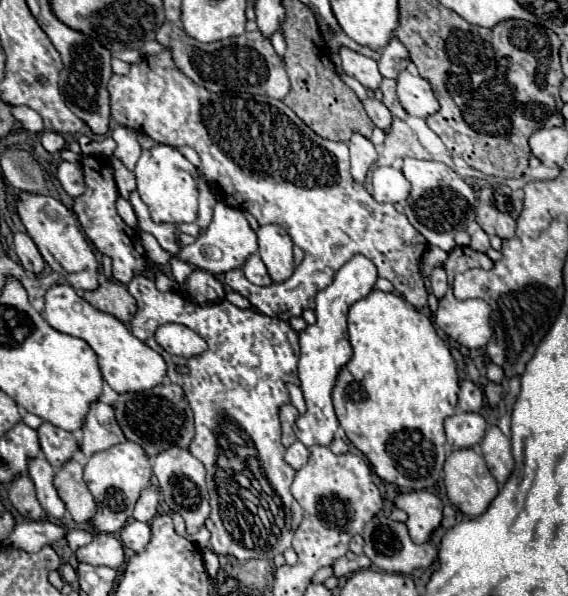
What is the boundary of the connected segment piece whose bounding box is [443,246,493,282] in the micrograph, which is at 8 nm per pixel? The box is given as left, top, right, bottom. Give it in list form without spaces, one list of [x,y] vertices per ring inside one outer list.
[[[455,246],[443,264],[443,268],[447,270],[449,282],[453,282],[455,274],[465,272],[469,268],[491,268],[491,266],[493,266],[493,260],[487,254],[475,252],[469,246]]]

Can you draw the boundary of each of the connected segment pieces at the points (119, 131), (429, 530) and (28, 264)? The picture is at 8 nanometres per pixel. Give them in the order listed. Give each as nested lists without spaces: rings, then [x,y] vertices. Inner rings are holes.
[[[115,128],[113,130],[113,140],[117,142],[117,148],[113,152],[113,158],[121,160],[125,166],[135,166],[137,158],[141,156],[141,144],[139,144],[139,134],[133,128]]]
[[[411,490],[395,496],[393,504],[407,514],[407,530],[415,544],[431,540],[443,518],[443,502],[429,490]]]
[[[17,232],[15,234],[15,252],[21,260],[21,266],[27,270],[27,272],[33,272],[33,274],[39,274],[43,268],[45,268],[45,262],[35,246],[35,242],[23,234],[23,232]]]

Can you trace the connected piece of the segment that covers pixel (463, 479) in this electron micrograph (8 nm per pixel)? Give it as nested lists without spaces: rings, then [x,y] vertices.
[[[471,448],[455,450],[447,456],[447,460],[445,460],[445,490],[447,490],[449,502],[467,516],[481,516],[489,508],[491,500],[495,500],[495,496],[499,494],[499,486],[497,486],[495,478],[491,476],[483,456]]]

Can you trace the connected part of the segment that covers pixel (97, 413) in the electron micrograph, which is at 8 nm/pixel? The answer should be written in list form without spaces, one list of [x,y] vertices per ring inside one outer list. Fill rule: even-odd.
[[[95,400],[89,406],[89,412],[83,420],[81,426],[81,442],[79,442],[79,450],[89,458],[95,452],[107,450],[113,444],[125,442],[127,438],[123,436],[123,430],[119,428],[117,420],[115,420],[115,410],[113,406]]]

